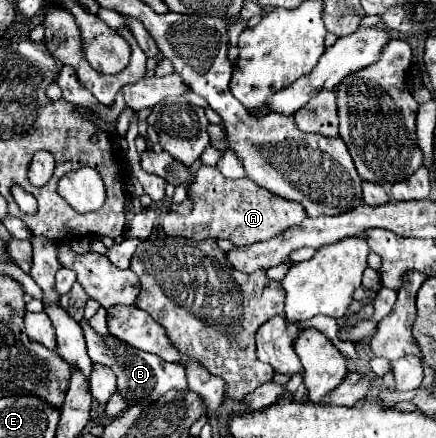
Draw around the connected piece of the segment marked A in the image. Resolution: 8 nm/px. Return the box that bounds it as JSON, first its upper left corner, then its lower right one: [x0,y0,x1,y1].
[162,165,306,245]

